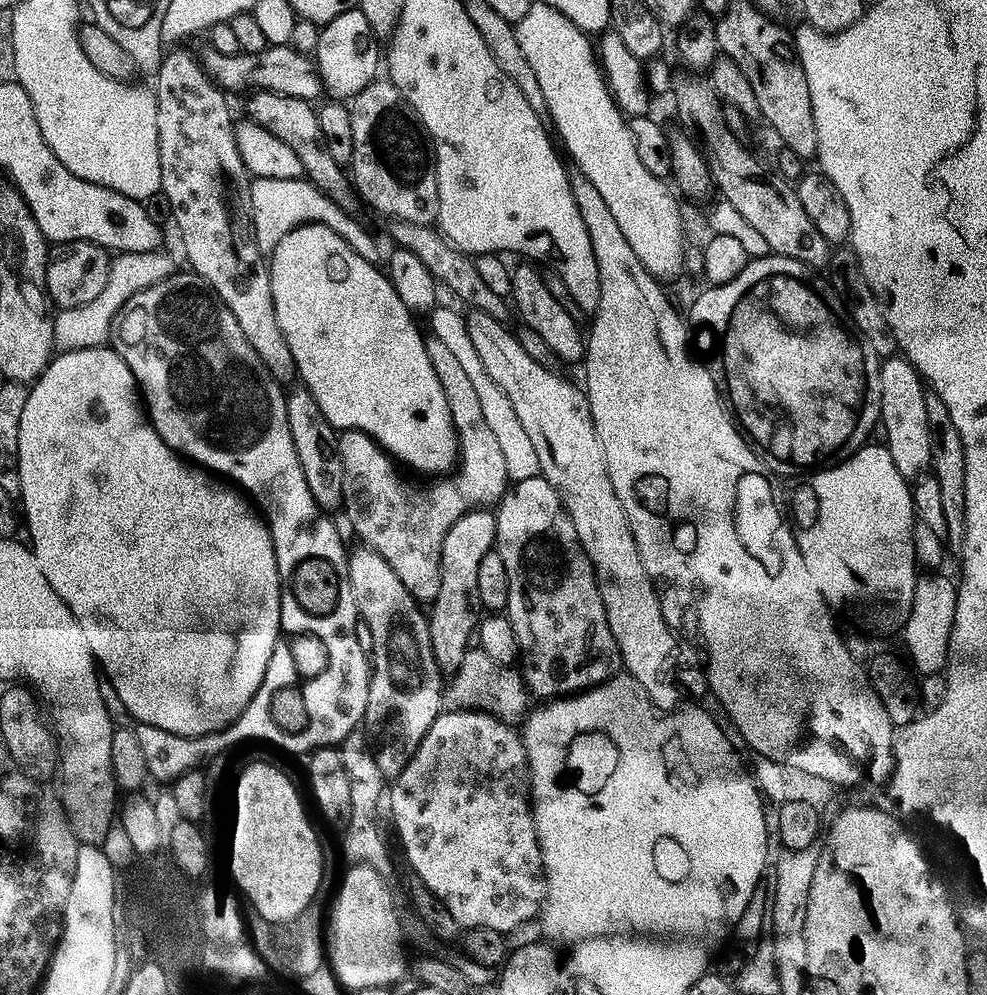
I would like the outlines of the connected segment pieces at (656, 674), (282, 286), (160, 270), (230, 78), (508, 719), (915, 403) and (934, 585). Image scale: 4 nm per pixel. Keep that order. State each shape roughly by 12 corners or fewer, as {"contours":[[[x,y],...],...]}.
{"contours":[[[521,345],[510,398],[600,584],[623,671],[660,711],[708,692],[676,668],[588,397]],[[325,224],[270,253],[274,314],[338,430],[458,463],[413,313]],[[164,250],[112,256],[102,294],[55,313],[57,349],[109,343],[120,307],[178,271]],[[292,44],[225,56],[229,93],[260,89],[316,102],[324,83]],[[479,646],[444,688],[446,712],[516,726],[530,693],[515,667]],[[903,355],[880,365],[880,418],[898,474],[932,463],[926,385]],[[916,577],[902,625],[917,673],[944,672],[957,581]]]}

